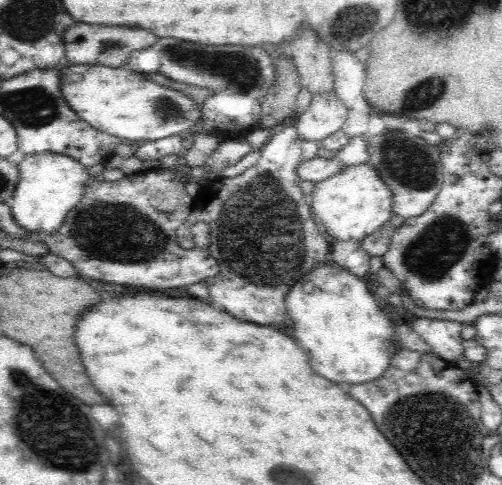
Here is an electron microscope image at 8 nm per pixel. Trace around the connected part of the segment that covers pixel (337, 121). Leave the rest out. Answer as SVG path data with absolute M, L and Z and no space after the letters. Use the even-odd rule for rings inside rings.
M334 91L314 95L308 109L294 119L298 139L320 145L321 141L341 130L347 111Z

